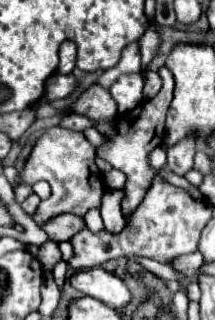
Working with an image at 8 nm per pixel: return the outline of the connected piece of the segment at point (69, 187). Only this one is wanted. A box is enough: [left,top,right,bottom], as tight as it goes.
[20,127,106,225]

